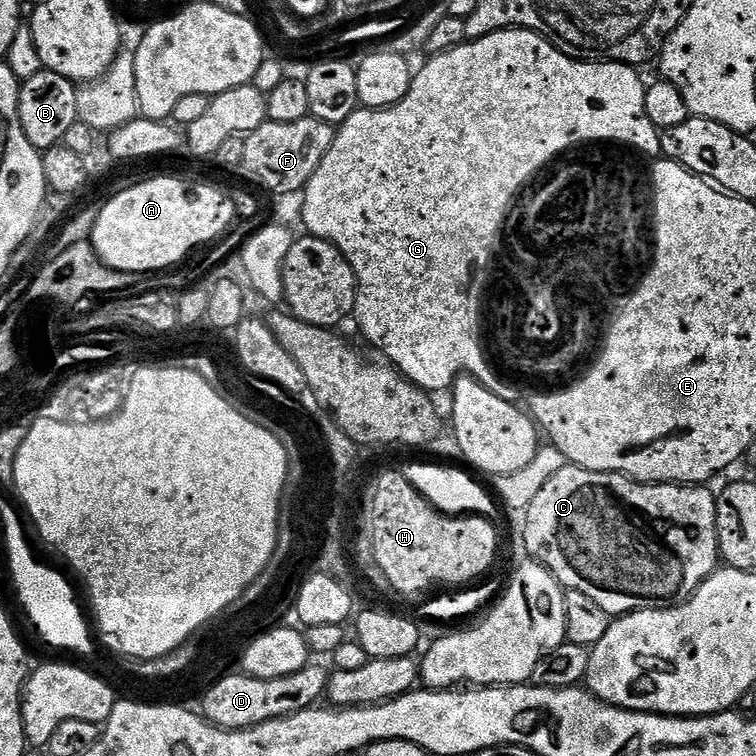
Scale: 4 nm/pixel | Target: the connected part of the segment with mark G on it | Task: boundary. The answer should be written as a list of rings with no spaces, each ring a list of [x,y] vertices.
[[[502,28],[499,32],[489,32],[486,36],[469,39],[465,43],[457,44],[454,48],[449,48],[446,52],[433,55],[431,59],[432,61],[421,72],[419,69],[413,75],[412,84],[408,87],[408,93],[394,107],[358,110],[354,114],[350,114],[350,118],[346,118],[346,122],[336,128],[334,146],[330,146],[330,154],[326,154],[326,158],[322,158],[322,166],[318,166],[318,170],[314,170],[310,182],[302,189],[302,197],[304,196],[304,224],[309,228],[307,231],[319,238],[319,240],[329,240],[354,270],[358,289],[354,320],[356,316],[357,322],[360,323],[361,334],[385,356],[381,357],[389,365],[394,366],[397,372],[402,373],[407,380],[412,381],[413,384],[418,385],[419,388],[424,389],[429,394],[437,394],[436,392],[444,391],[444,393],[447,393],[455,385],[457,378],[462,375],[484,376],[484,360],[480,360],[480,348],[476,348],[476,304],[472,297],[472,275],[474,274],[474,266],[483,256],[488,254],[488,248],[492,248],[492,240],[496,240],[496,228],[500,228],[500,216],[504,216],[504,208],[508,205],[508,196],[512,196],[512,192],[516,192],[516,188],[520,188],[520,180],[524,180],[524,176],[528,176],[528,172],[532,172],[532,168],[536,168],[536,164],[544,164],[544,160],[548,160],[548,156],[552,156],[552,152],[560,152],[560,148],[564,148],[564,144],[568,144],[572,140],[588,140],[588,136],[616,136],[616,140],[632,140],[632,144],[640,144],[640,148],[648,148],[648,152],[661,152],[661,129],[656,128],[654,122],[650,122],[650,118],[646,114],[646,84],[645,81],[640,81],[640,76],[636,73],[639,71],[633,65],[593,62],[587,58],[567,56],[565,52],[554,47],[550,41],[539,36],[537,32],[528,31],[527,28]]]

